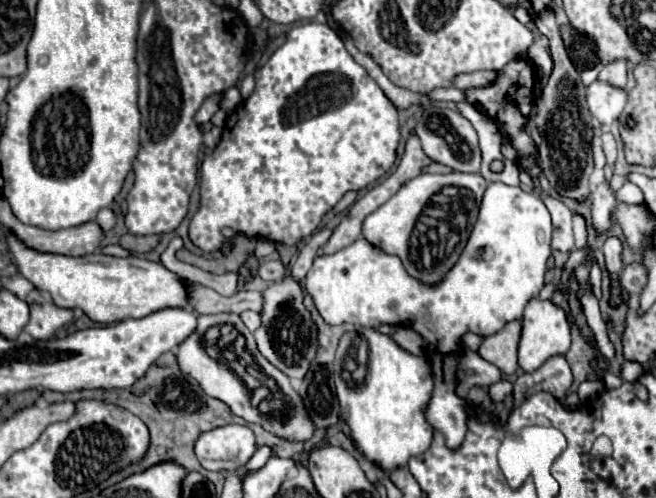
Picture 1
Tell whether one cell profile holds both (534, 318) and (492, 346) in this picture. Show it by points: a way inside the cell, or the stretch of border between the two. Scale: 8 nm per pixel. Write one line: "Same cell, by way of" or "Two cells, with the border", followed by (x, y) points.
Two cells, with the border (520, 367), (518, 362), (518, 344), (521, 340), (522, 333), (521, 320)

